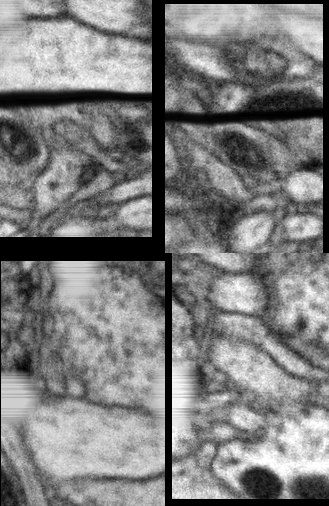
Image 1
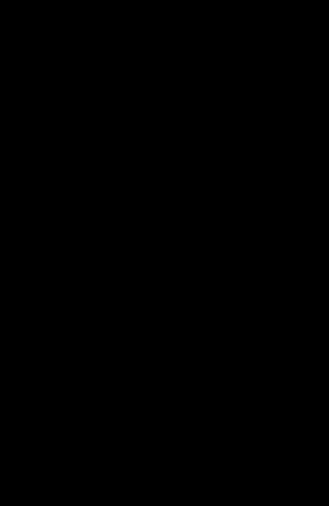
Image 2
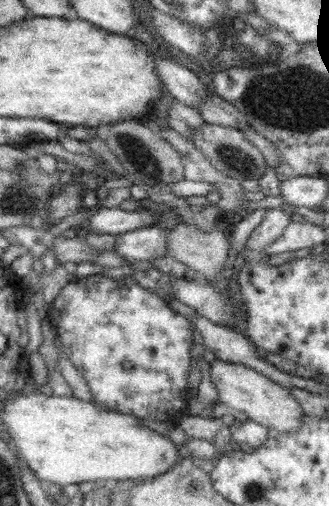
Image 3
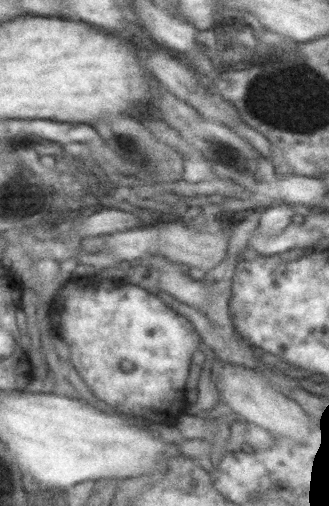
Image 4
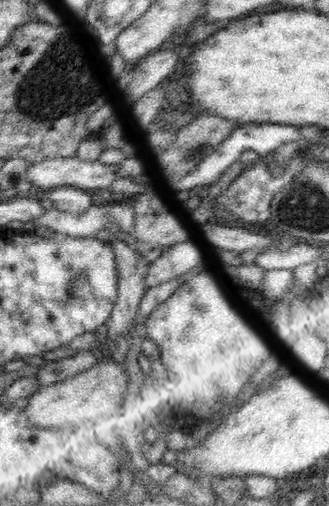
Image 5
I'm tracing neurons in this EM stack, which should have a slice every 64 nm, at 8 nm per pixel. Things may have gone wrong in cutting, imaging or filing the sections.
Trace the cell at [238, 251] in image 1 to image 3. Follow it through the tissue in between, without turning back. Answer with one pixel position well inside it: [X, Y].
[275, 223]

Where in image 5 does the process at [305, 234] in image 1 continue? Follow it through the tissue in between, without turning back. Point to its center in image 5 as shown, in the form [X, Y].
[97, 219]

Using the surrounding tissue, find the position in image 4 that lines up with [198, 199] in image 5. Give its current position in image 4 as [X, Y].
[120, 187]

